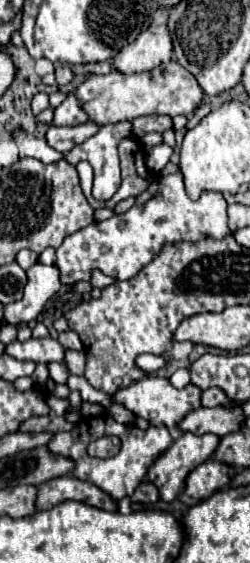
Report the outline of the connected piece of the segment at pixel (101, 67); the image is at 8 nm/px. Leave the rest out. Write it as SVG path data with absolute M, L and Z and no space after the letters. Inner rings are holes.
M106 60L106 62L98 62L98 64L86 64L86 66L72 66L74 72L80 72L80 74L108 74L114 70L112 66L112 60Z

